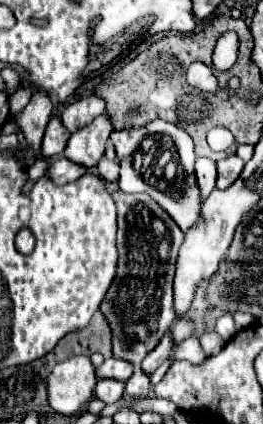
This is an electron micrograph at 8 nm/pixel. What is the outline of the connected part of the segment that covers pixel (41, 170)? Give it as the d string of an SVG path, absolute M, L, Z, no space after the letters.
M37 158L37 162L27 170L27 174L29 174L29 180L27 180L27 184L23 186L23 190L25 192L29 192L29 186L33 184L33 182L37 182L43 174L47 172L47 160L43 160L43 158Z

